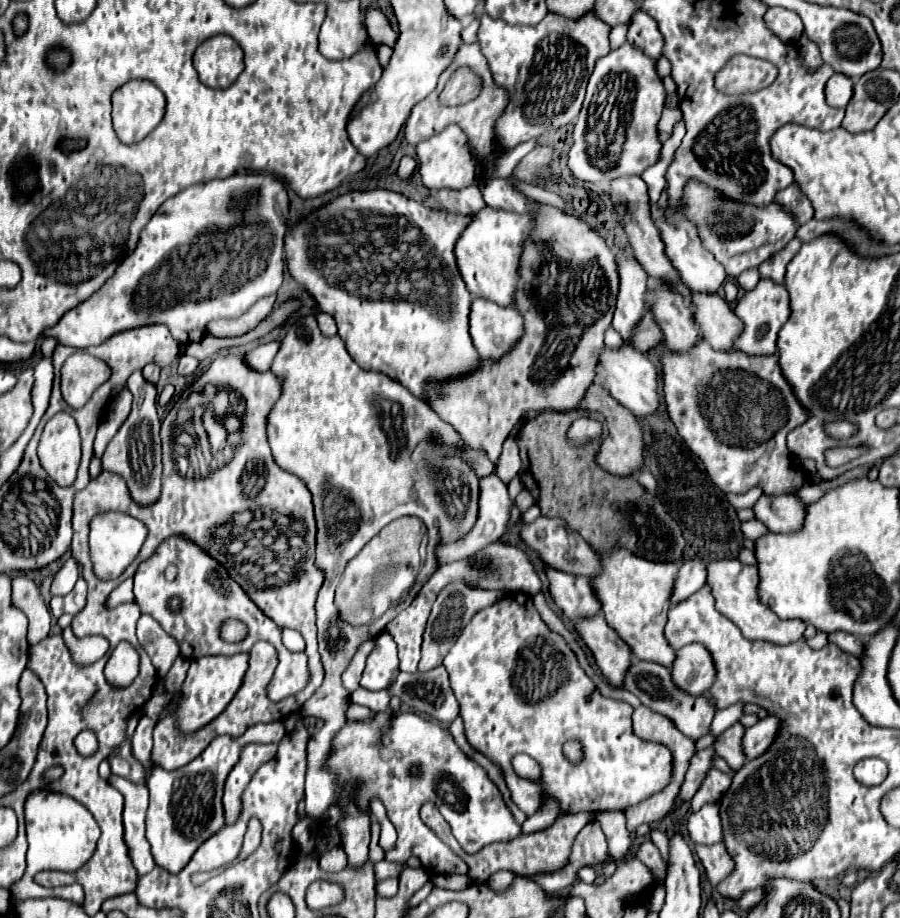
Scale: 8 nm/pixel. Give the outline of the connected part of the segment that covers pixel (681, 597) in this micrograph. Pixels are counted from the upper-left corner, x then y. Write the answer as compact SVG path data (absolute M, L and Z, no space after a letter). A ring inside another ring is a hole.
M691 559L687 563L683 563L683 567L679 569L679 575L675 579L673 585L673 593L671 593L671 605L677 605L681 601L685 601L687 597L691 597L697 589L701 589L705 585L705 563L701 563L699 559Z

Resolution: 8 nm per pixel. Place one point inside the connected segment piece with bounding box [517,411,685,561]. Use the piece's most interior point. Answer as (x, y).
(563, 478)

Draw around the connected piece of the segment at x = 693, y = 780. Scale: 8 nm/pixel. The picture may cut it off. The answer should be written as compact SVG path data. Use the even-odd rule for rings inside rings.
M707 747L707 749L703 749L703 751L699 751L691 757L689 769L687 769L685 779L683 779L683 785L679 789L679 799L681 801L689 801L697 793L697 789L703 783L707 771L711 769L711 757L713 755L715 755L713 747Z

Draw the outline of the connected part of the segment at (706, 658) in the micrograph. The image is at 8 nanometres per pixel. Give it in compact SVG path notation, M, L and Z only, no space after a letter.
M687 645L677 651L671 665L673 683L689 695L705 695L715 681L715 667L709 651L703 645Z

